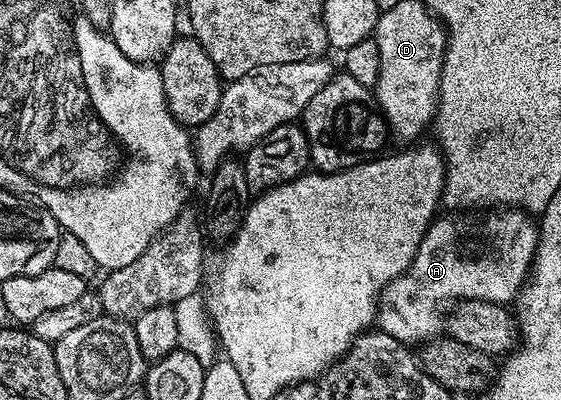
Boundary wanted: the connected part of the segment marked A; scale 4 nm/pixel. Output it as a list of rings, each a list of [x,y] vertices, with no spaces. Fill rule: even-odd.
[[[523,209],[497,211],[497,214],[441,213],[433,217],[412,263],[380,291],[375,325],[402,343],[423,344],[445,329],[446,311],[455,303],[464,300],[511,303],[530,273],[540,231],[533,215]]]

